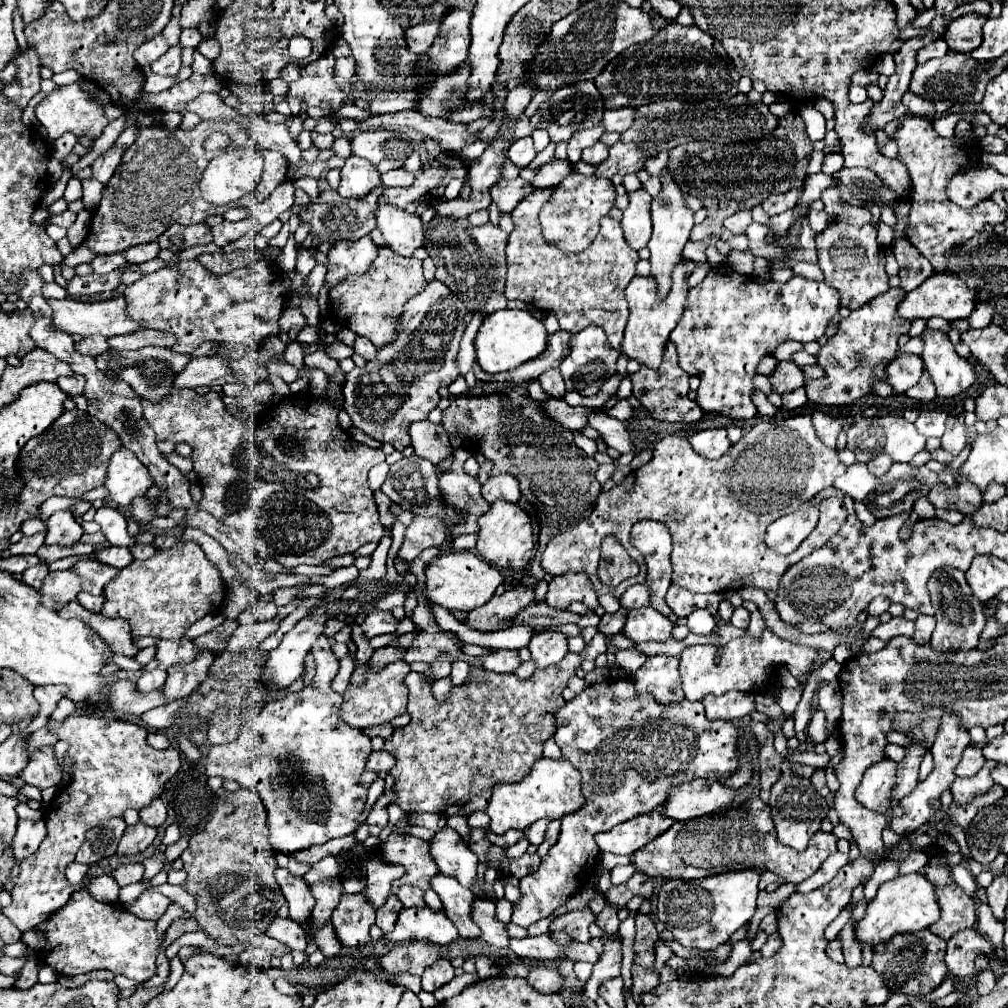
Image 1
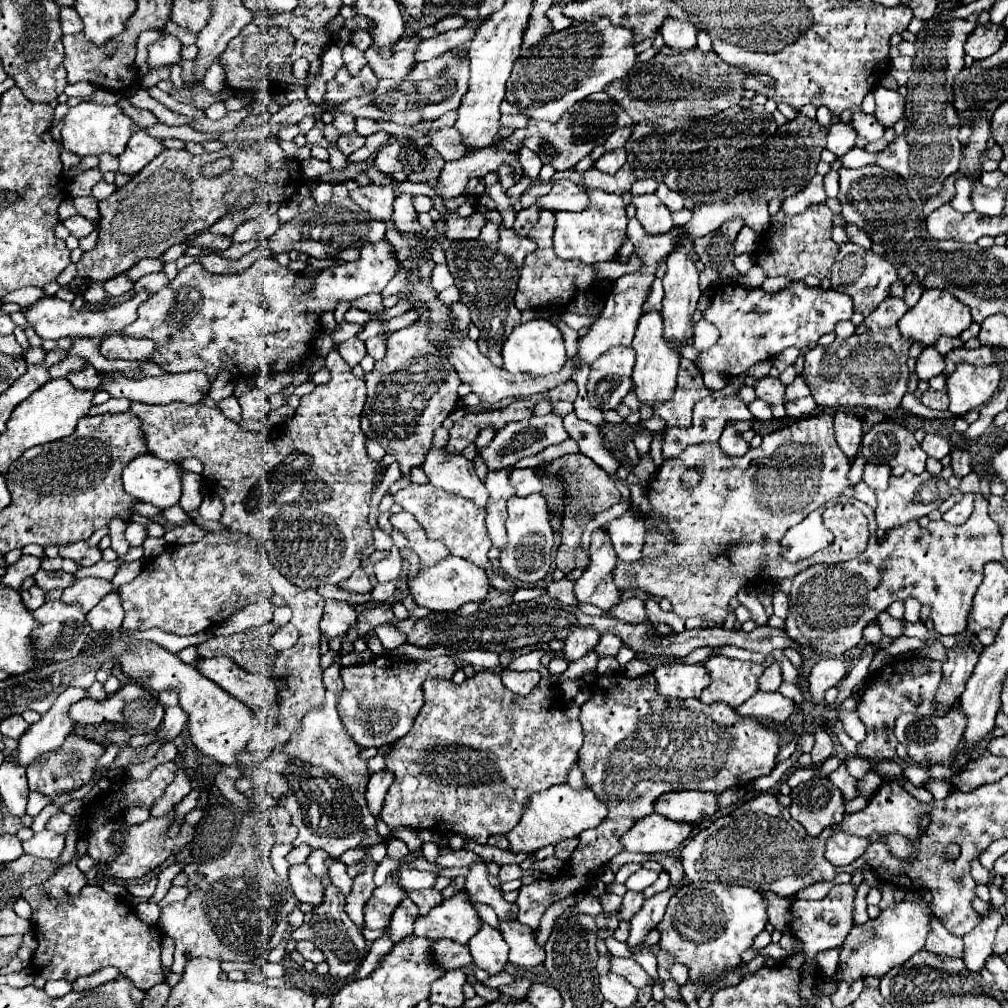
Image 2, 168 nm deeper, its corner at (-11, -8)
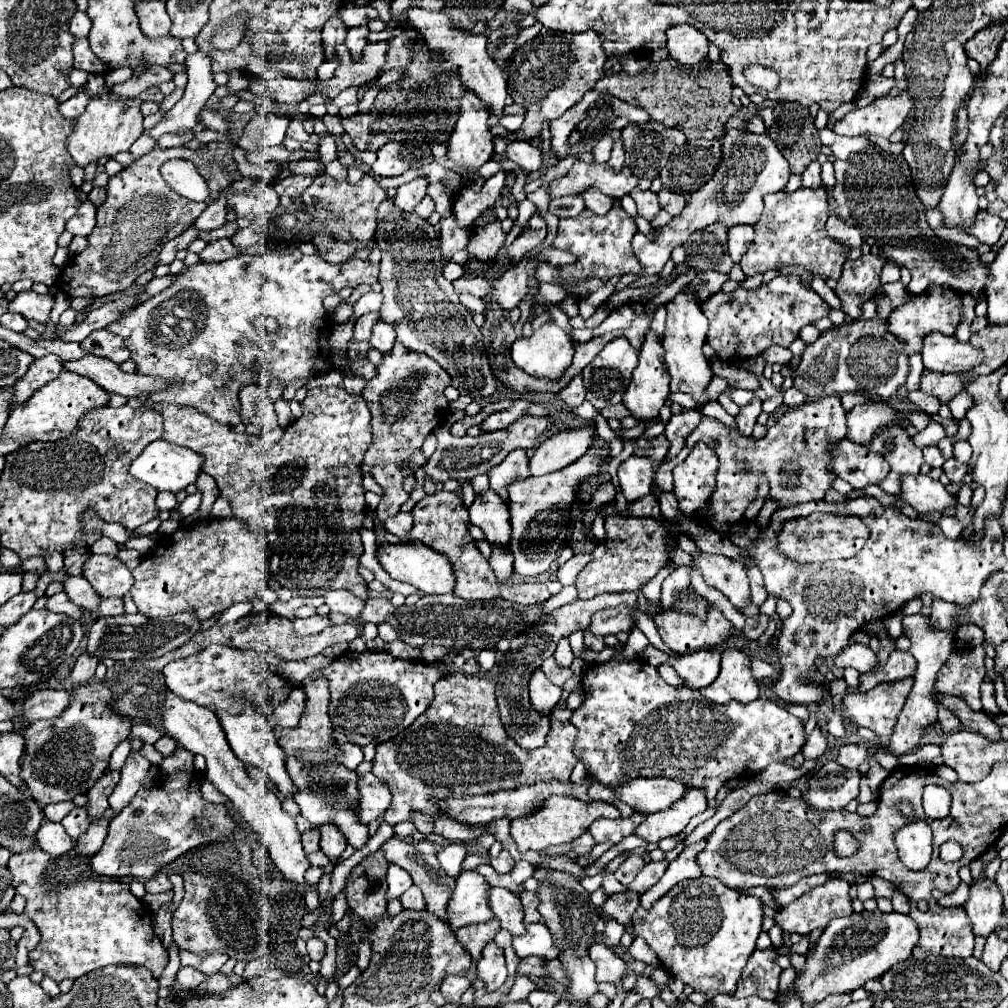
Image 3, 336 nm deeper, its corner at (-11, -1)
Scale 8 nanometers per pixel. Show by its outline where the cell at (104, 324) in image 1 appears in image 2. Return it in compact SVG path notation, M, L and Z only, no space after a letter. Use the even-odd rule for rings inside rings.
M137 293L133 299L125 301L119 307L107 309L107 311L75 311L71 307L71 303L61 301L57 297L45 297L39 299L35 305L31 305L29 309L25 309L25 317L27 321L35 327L37 335L41 339L63 339L63 337L97 337L97 339L105 339L109 335L123 335L123 329L129 327L133 323L133 319L137 319L137 307L139 303L143 303L147 299L147 293Z

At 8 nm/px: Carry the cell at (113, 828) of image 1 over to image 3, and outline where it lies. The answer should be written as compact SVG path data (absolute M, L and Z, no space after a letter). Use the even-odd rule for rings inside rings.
M107 770L105 776L101 776L101 780L97 780L97 784L89 790L89 804L87 804L87 814L93 816L93 822L97 822L103 812L107 810L107 798L109 794L113 792L113 788L117 786L121 778L121 772L119 770Z

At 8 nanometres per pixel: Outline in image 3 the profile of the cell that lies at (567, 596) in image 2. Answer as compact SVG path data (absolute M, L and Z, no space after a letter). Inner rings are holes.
M579 554L579 556L573 556L569 562L565 562L561 566L561 570L557 570L557 580L563 584L563 586L571 586L575 584L575 576L583 570L583 566L587 562L591 562L593 556L591 554Z

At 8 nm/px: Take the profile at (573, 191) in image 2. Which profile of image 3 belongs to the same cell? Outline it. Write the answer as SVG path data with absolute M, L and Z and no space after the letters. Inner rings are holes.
M589 188L589 192L583 192L583 200L585 200L585 206L591 210L591 212L595 212L595 214L607 214L611 208L613 208L613 204L615 204L615 200L613 198L609 198L609 196L605 196L603 192L597 192L597 190L593 190L593 188Z

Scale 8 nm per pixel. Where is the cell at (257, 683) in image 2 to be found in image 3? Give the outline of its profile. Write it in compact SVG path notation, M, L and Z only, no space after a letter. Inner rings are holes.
M295 688L293 696L289 696L289 700L277 708L281 714L281 728L293 728L301 720L303 710L305 710L305 702L307 702L305 698L307 698L305 690Z

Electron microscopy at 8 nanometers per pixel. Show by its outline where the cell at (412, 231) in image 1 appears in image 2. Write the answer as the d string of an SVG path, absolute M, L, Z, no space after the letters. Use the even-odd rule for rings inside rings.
M399 195L395 199L393 223L395 223L395 229L401 231L401 233L415 233L415 235L419 235L423 231L419 219L417 219L417 213L415 213L415 209L411 205L411 195Z

